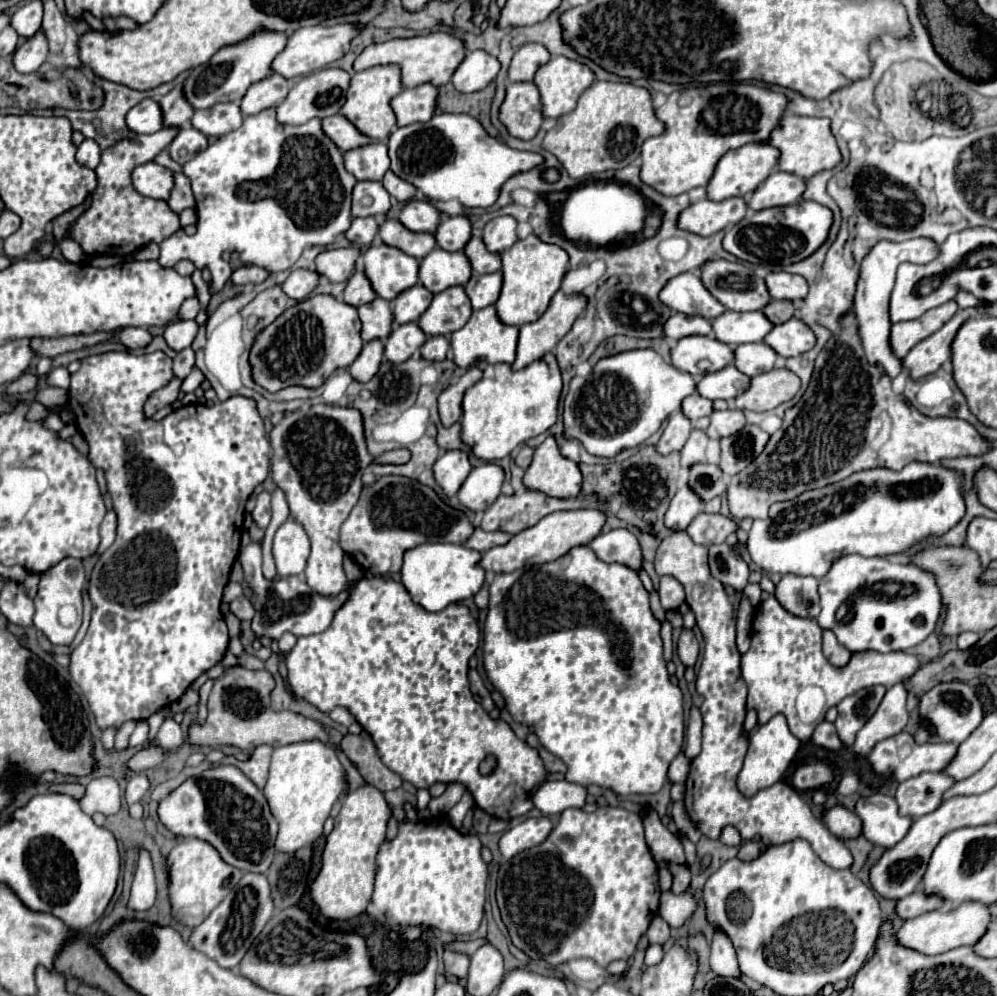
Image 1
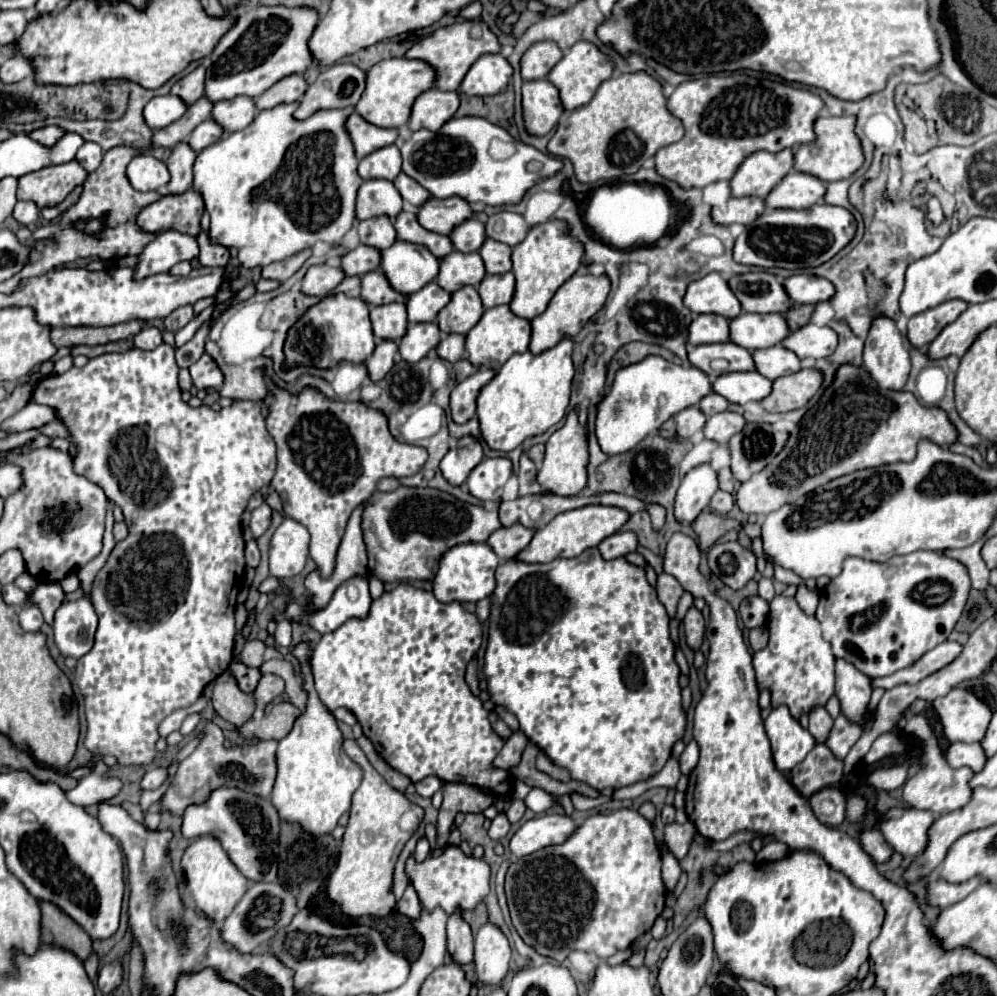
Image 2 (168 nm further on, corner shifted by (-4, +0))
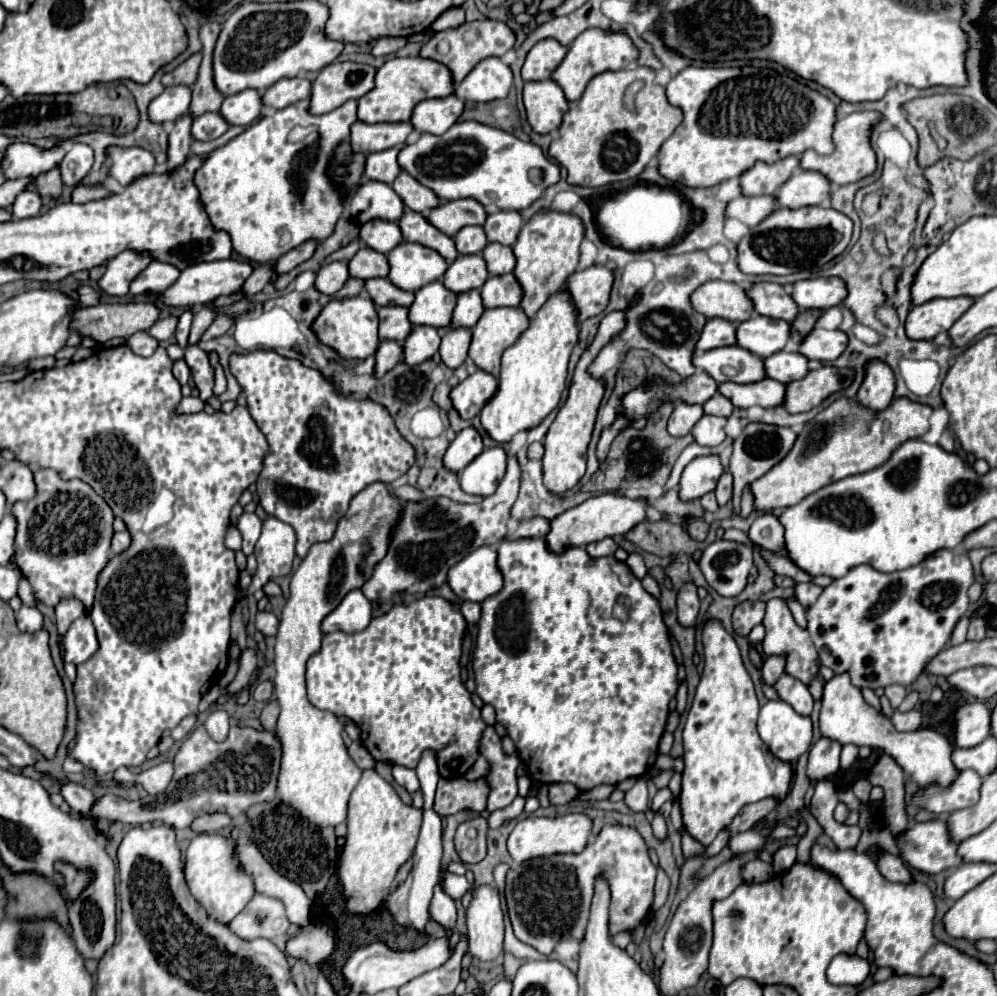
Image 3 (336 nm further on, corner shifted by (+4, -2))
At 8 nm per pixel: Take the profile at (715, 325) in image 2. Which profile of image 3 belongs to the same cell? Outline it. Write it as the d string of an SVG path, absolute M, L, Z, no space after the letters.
M711 318L707 320L701 332L697 350L713 350L713 348L733 346L733 344L735 344L735 324L723 318Z

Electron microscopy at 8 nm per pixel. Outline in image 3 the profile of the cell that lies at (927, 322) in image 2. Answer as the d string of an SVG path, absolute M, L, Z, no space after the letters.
M957 296L913 306L905 324L907 336L913 340L933 340L939 332L949 330L971 308L971 304L971 298Z

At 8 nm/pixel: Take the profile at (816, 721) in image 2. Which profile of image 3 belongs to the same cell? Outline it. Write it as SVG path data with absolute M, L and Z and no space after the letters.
M785 672L779 676L779 680L773 684L777 696L781 700L785 700L787 704L791 704L799 714L809 716L813 710L813 698L809 694L809 688L801 682L795 680L793 676L787 676Z

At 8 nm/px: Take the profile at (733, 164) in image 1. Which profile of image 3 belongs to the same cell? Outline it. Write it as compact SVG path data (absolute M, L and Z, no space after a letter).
M787 156L775 164L757 162L741 176L741 188L745 196L763 196L775 194L789 176L799 168L799 156Z

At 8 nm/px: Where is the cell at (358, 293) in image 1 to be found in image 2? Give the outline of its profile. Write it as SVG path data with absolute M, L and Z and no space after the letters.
M373 270L373 272L367 272L365 276L361 276L361 298L369 306L403 302L405 300L405 296L401 296L399 292L395 292L389 286L389 282L387 282L387 278L381 270Z

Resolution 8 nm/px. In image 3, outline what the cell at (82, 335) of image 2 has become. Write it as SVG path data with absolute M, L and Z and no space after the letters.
M111 302L111 304L97 304L97 306L87 306L79 308L75 312L71 330L79 330L81 336L85 338L95 338L97 342L107 342L111 338L129 338L135 332L149 330L157 318L159 318L159 308L153 302Z

